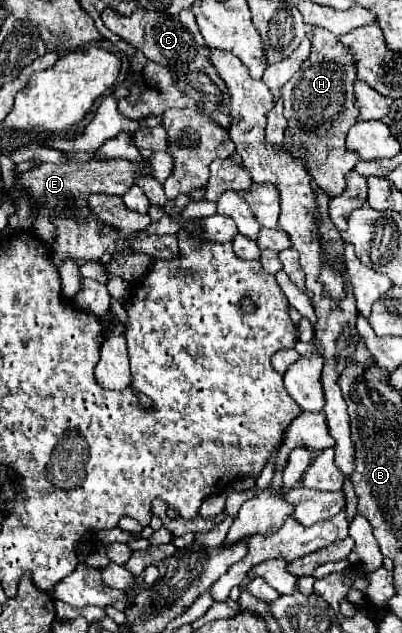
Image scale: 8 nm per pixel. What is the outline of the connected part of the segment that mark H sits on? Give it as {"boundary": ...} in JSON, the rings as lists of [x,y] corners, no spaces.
{"boundary":[[[324,28],[312,30],[312,52],[302,68],[292,76],[292,80],[282,88],[284,98],[284,116],[288,120],[288,132],[284,134],[282,148],[288,154],[306,162],[306,168],[312,170],[316,186],[326,192],[330,198],[340,196],[346,188],[346,172],[358,164],[358,156],[348,152],[344,146],[346,134],[356,124],[358,110],[354,108],[354,80],[356,68],[352,54],[338,42],[336,36]]]}

